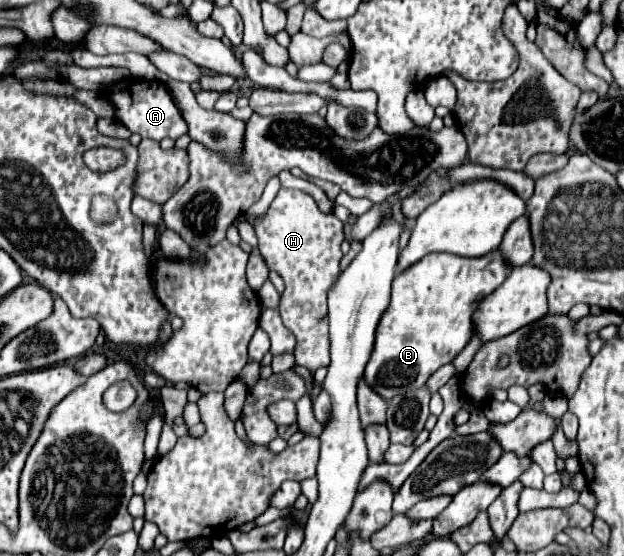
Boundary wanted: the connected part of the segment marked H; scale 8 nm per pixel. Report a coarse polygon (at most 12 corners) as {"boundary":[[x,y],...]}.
{"boundary":[[296,189],[246,221],[284,279],[296,365],[330,365],[344,223]]}

